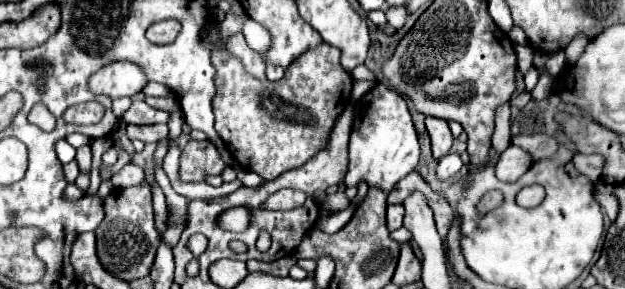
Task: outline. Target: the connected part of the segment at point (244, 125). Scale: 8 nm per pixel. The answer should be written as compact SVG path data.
M319 42L309 52L303 52L287 70L285 76L279 82L261 82L253 80L245 70L241 68L241 62L233 56L229 56L227 50L213 52L213 66L217 70L217 96L213 100L213 114L215 114L215 130L229 148L231 156L251 172L257 172L259 176L273 180L281 176L283 172L289 172L293 168L299 168L305 164L315 152L325 148L329 132L339 118L339 114L349 104L353 78L347 70L343 70L339 62L339 48L329 46L325 42Z

